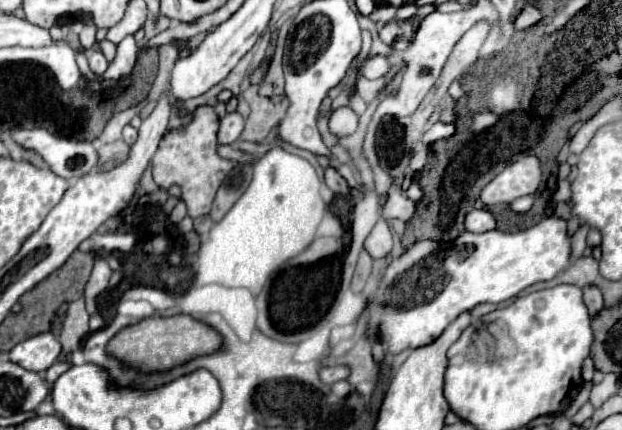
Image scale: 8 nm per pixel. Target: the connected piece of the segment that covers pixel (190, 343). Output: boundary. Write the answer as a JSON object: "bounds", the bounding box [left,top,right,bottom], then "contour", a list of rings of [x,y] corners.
{"bounds":[109,315,219,371],"contour":[[[173,315],[173,317],[147,317],[137,325],[131,325],[123,329],[111,343],[109,353],[123,359],[125,363],[137,365],[145,371],[155,369],[169,369],[173,365],[179,365],[195,355],[211,353],[219,347],[219,335],[209,329],[207,325],[191,319],[189,315]]]}

